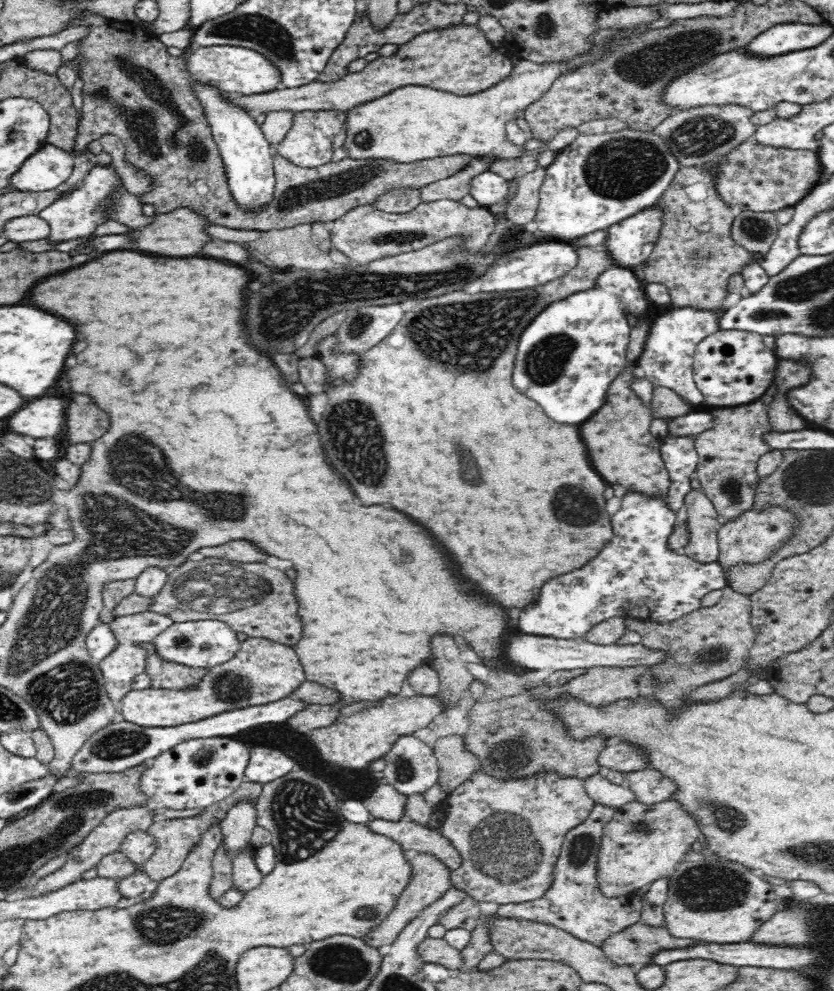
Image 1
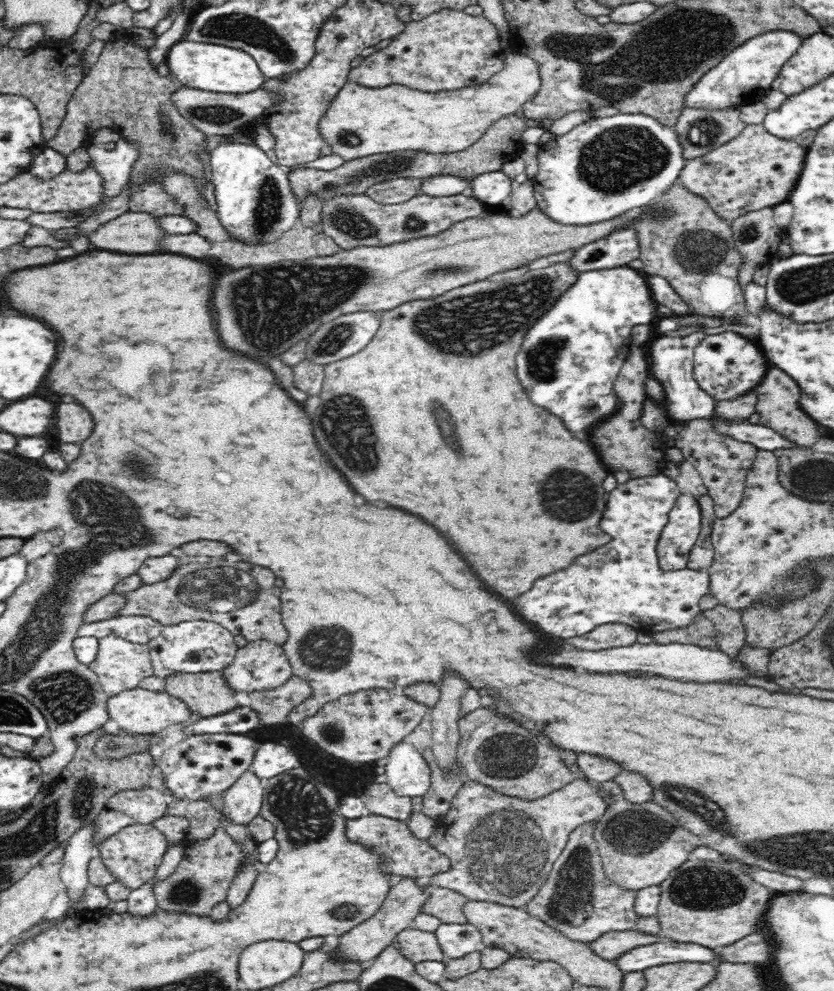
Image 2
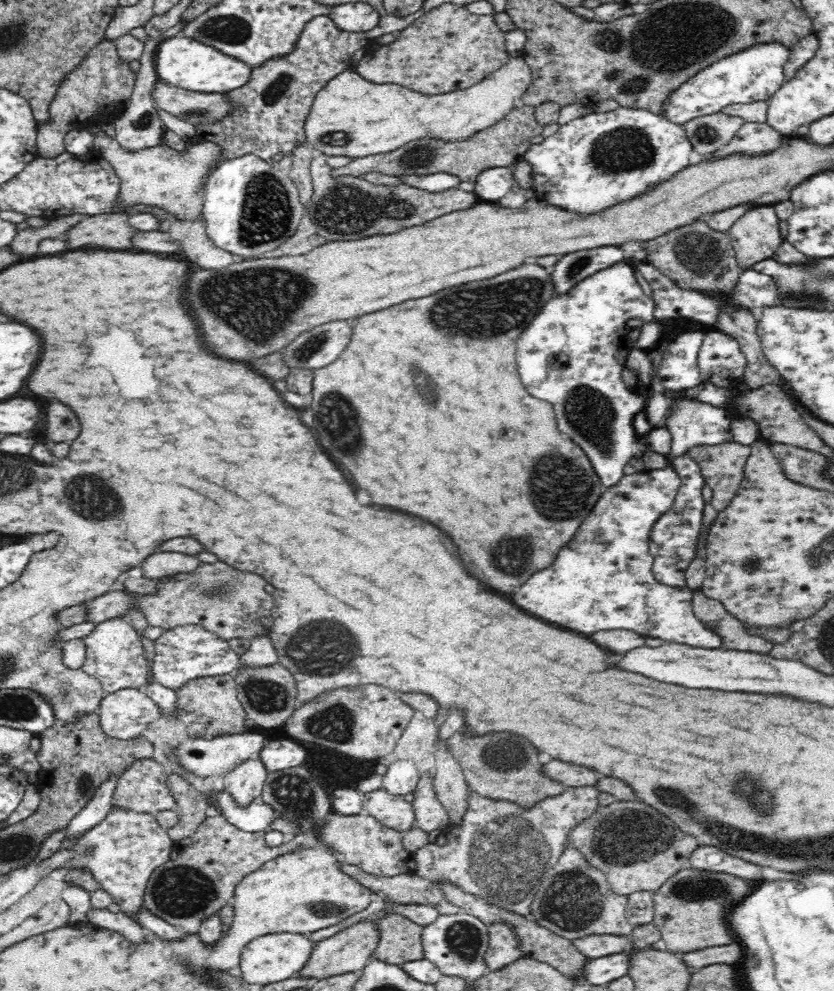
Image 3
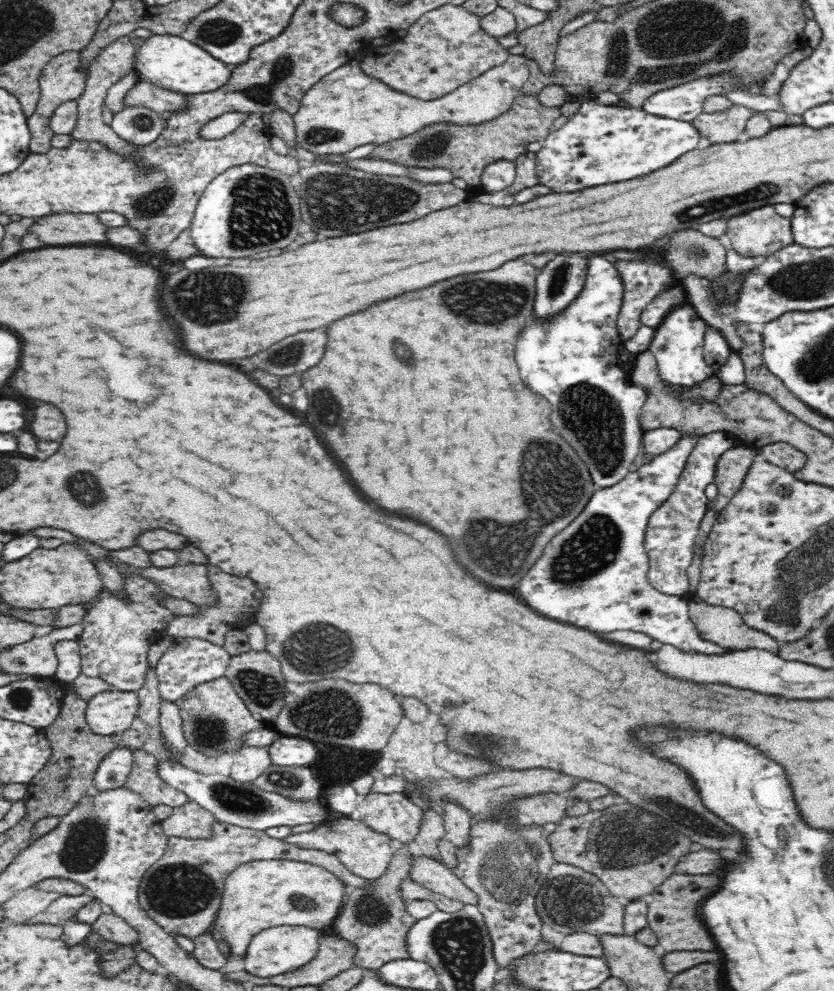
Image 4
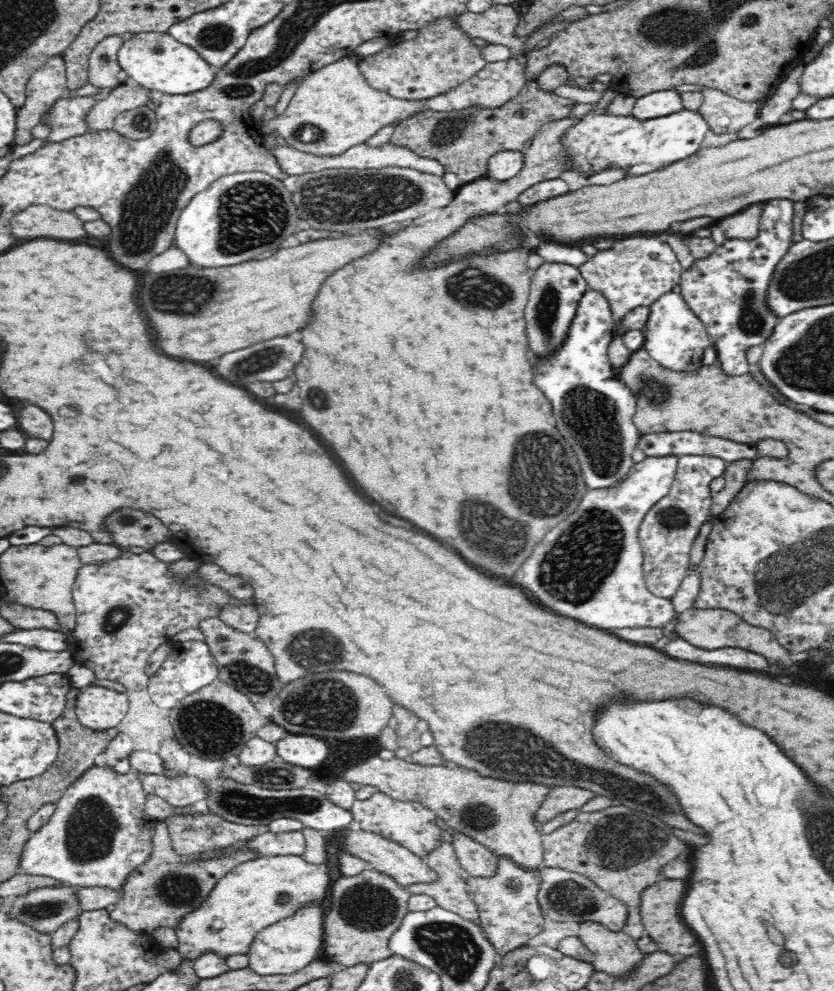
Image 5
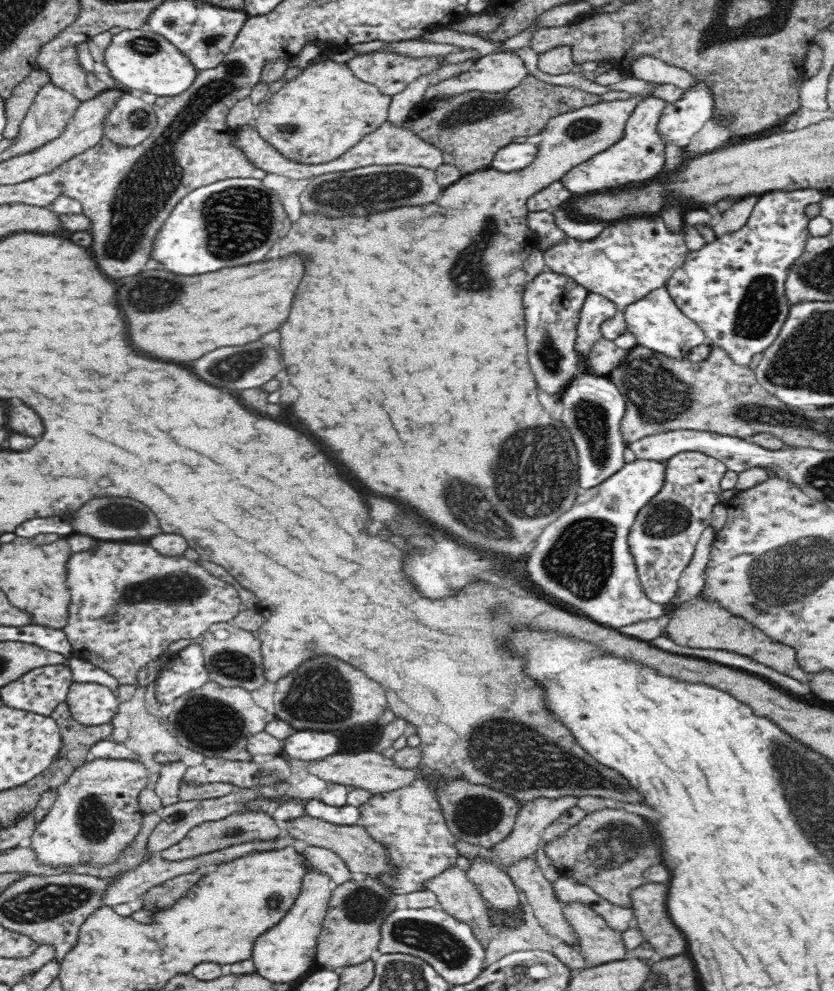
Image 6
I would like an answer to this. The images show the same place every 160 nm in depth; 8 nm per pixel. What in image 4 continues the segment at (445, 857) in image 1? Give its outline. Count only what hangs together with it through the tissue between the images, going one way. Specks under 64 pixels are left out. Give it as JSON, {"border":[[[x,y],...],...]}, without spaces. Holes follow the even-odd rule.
{"border":[[[355,815],[326,820],[310,831],[288,835],[285,841],[300,848],[316,848],[335,854],[352,874],[367,880],[379,879],[388,870],[394,854],[390,845],[391,838],[387,834],[372,830]]]}

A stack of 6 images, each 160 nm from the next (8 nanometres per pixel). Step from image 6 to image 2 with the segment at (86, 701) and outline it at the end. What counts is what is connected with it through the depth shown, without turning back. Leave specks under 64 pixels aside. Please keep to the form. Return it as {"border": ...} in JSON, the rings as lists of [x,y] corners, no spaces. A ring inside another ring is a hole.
{"border":[[[140,687],[124,691],[118,696],[110,697],[108,700],[108,713],[110,713],[110,719],[118,723],[120,732],[132,735],[160,734],[170,726],[184,724],[192,716],[190,707],[182,703],[182,700],[171,696],[165,691],[151,692]]]}

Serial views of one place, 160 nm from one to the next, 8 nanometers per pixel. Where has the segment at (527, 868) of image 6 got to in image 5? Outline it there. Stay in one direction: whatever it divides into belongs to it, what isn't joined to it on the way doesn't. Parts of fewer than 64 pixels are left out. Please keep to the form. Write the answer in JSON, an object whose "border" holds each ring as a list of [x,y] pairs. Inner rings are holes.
{"border":[[[378,755],[366,759],[357,766],[350,767],[338,775],[348,782],[358,782],[361,785],[370,785],[398,801],[418,802],[428,808],[436,816],[444,819],[448,827],[457,830],[466,836],[483,844],[495,854],[505,854],[521,866],[539,866],[543,864],[544,847],[539,822],[535,820],[535,812],[546,802],[552,786],[543,782],[512,782],[491,776],[480,776],[475,770],[466,767],[424,766],[418,763],[407,763],[404,759],[393,757],[382,760]]]}

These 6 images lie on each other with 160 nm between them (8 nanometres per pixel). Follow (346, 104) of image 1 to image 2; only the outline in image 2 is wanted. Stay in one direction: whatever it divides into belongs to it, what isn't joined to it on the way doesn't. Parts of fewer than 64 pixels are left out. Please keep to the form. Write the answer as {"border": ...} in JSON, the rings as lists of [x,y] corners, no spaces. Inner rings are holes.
{"border":[[[444,9],[424,20],[408,21],[404,32],[384,50],[376,51],[351,68],[346,78],[366,88],[384,88],[393,84],[422,92],[457,91],[484,84],[505,65],[506,51],[498,45],[498,31],[482,15],[468,16],[464,11]],[[182,87],[171,96],[178,110],[186,120],[192,121],[193,125],[209,135],[221,137],[236,135],[242,132],[243,126],[248,121],[254,120],[270,107],[275,107],[283,101],[279,92],[272,92],[260,87],[254,92],[244,94],[224,94],[219,92],[199,91],[195,88]]]}

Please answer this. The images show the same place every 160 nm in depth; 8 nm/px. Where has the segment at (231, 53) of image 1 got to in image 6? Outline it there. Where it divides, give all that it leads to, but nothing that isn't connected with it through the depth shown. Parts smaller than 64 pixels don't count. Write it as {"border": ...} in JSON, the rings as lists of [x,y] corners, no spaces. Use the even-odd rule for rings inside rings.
{"border":[[[148,28],[123,29],[112,37],[105,50],[105,64],[110,68],[115,84],[130,88],[133,93],[150,92],[158,97],[178,96],[188,90],[196,80],[198,70],[181,50],[165,36]]]}

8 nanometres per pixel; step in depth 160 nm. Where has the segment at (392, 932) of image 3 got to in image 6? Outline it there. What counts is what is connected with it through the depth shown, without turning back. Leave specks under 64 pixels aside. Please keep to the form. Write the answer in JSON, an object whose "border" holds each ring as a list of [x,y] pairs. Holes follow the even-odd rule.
{"border":[[[355,875],[344,884],[334,885],[325,921],[318,935],[315,959],[318,967],[354,966],[378,954],[383,920],[396,910],[393,889],[379,877]]]}

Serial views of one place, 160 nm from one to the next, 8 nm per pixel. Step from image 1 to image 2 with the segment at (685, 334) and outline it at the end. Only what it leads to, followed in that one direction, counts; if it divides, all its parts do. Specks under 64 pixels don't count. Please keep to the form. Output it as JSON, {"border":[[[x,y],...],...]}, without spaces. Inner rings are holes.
{"border":[[[703,330],[684,336],[676,333],[668,336],[662,334],[651,343],[648,352],[649,376],[660,382],[664,388],[665,407],[670,421],[685,424],[694,418],[712,416],[714,412],[717,400],[700,388],[693,373],[695,348],[706,335]]]}

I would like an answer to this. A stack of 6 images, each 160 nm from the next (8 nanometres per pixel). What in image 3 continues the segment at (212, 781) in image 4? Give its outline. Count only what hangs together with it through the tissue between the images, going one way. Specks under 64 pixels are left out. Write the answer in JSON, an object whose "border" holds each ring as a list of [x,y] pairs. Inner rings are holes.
{"border":[[[220,792],[218,803],[226,820],[246,832],[262,832],[268,830],[270,822],[277,818],[273,809],[261,800],[252,802],[248,808],[239,808],[230,793]]]}

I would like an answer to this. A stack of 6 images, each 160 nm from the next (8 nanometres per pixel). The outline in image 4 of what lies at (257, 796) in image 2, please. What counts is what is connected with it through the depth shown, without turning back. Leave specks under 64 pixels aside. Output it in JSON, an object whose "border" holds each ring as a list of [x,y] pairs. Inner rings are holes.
{"border":[[[240,747],[233,751],[232,779],[254,783],[271,765],[268,747]]]}

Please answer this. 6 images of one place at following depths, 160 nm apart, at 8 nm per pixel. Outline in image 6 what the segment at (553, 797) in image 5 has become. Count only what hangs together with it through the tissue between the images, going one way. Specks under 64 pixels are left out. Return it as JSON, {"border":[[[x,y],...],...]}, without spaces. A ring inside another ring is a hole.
{"border":[[[574,796],[561,797],[560,799],[552,799],[541,797],[535,800],[530,800],[522,805],[518,813],[513,831],[505,841],[498,843],[491,849],[484,851],[486,857],[491,857],[491,860],[496,860],[497,864],[505,867],[514,864],[516,860],[524,858],[524,856],[532,856],[543,843],[543,832],[547,826],[550,826],[564,811],[574,808],[578,804],[578,799]]]}

